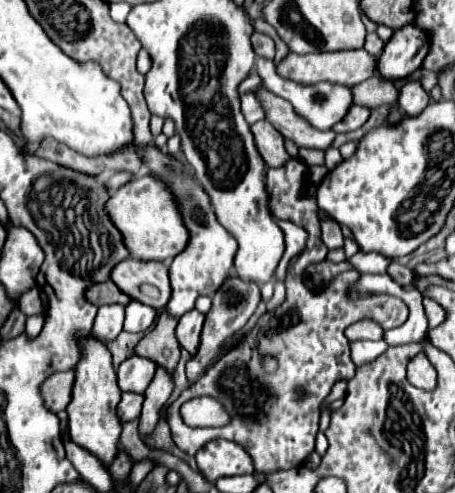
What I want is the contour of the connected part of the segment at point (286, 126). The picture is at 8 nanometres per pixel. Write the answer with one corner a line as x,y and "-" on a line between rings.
256,87
254,95
258,95
258,99
262,99
262,107
266,107
266,121
270,121
286,139
292,139
298,147
330,147
336,135
334,131
318,131
310,127
294,113
288,101
264,87

